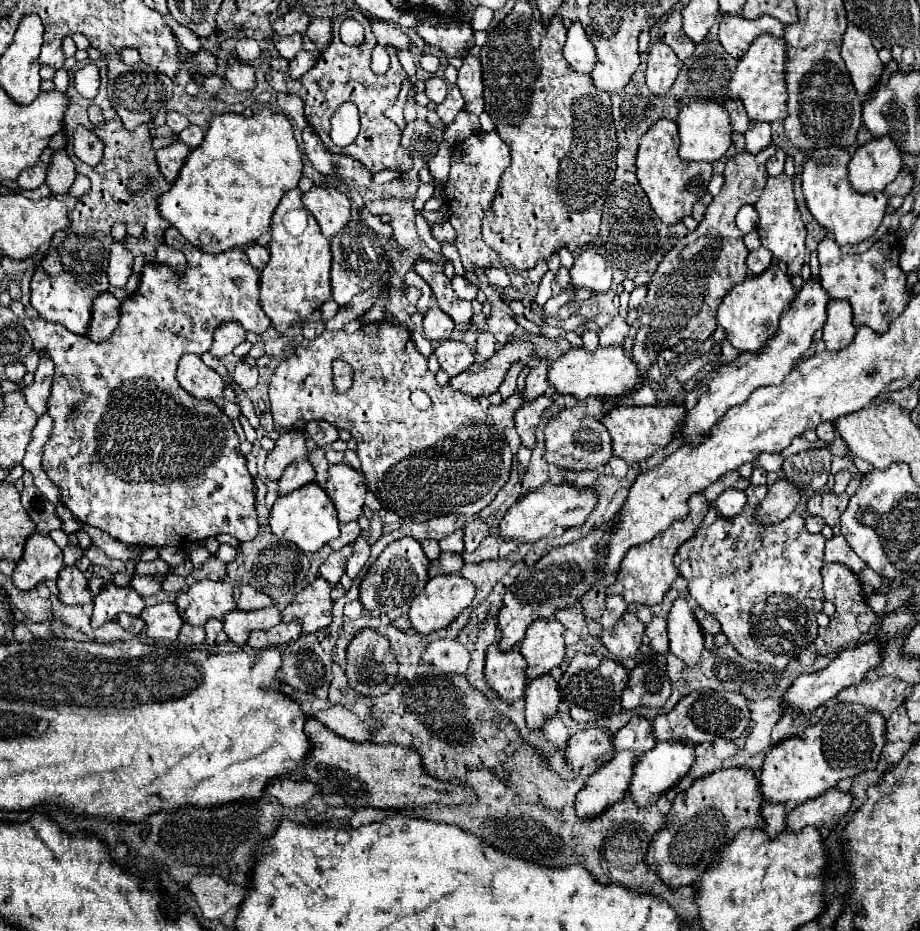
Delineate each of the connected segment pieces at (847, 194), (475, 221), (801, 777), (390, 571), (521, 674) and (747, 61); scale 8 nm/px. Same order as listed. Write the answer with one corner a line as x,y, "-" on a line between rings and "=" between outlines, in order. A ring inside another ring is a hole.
818,147
804,159
802,191
814,219
830,233
840,247
856,245
876,233
882,223
888,199
884,193
858,193
848,179
848,163
852,155
846,147
=
496,131
490,133
476,133
460,143
454,145
452,151
452,169
450,177
444,185
444,195
450,211
450,225
456,229
456,249
460,253
460,261
466,271
472,271
476,267
492,267
492,263
498,259
498,253
490,249
482,239
482,219
484,213
490,209
492,199
496,195
496,187
500,185
502,173
510,165
510,149
508,145
498,137
=
834,703
826,709
816,727
808,727
804,737
788,737
774,745
764,759
760,773
760,793
766,801
798,805
836,787
840,779
876,769
886,743
886,719
858,703
-
824,723
824,741
822,725
-
824,745
824,753
822,753
=
404,537
398,539
394,543
390,543
380,557
370,565
364,581
360,583
360,603
364,605
364,609
368,609
372,615
384,617
388,621
394,621
400,615
406,615
412,599
416,597
416,585
418,585
418,593
424,589
424,585
428,583
428,557
424,555
420,543
412,537
=
498,641
492,647
488,647
484,675
488,679
488,685
506,703
514,703
516,699
524,697
528,675
524,657
520,655
518,649
502,651
498,647
=
764,33
764,35
756,37
756,41
752,41
746,55
738,61
738,67
730,81
728,97
740,97
746,107
746,113
752,121
772,123
772,121
784,121
788,117
788,113
786,113
788,95
786,95
786,81
784,81
786,59
788,59
786,41
782,37

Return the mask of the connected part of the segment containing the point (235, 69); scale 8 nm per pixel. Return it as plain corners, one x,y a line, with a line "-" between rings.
230,59
228,61
228,65
226,65
226,79
238,91
252,91
256,87
254,67
252,65
242,65
238,59

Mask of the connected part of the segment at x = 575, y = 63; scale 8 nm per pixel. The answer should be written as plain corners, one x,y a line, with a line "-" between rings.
572,21
568,27
568,39
564,43
564,57
574,71
590,73
596,65
596,51
586,37
584,27
578,21

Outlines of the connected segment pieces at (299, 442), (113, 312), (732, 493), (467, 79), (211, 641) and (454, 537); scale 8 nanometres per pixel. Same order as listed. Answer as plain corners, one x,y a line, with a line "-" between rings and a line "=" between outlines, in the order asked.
296,427
296,429
290,429
280,435
274,451
266,459
266,465
264,465
266,475
270,479
280,479
284,469
300,457
308,457
304,427
=
110,293
96,297
88,337
92,341
108,339
114,333
114,329
118,327
118,321
120,321
120,301
=
726,489
718,499
716,499
716,507
718,513
724,519
732,519
734,515
738,515
746,505
746,493
738,491
738,489
=
466,55
462,59
462,67
458,69
458,79
456,79
458,89
464,95
466,101
466,111
480,115
484,111
484,99
482,99
482,91
484,91
484,83
482,83
482,67
480,67
480,59
474,55
=
208,619
204,629
206,629
206,643
208,645
218,645
218,643
228,641
228,635
224,633
220,619
=
456,529
454,533
450,533
448,537
440,539
440,549
442,551
450,551
450,553
462,553
464,551
464,543
462,543
462,529

